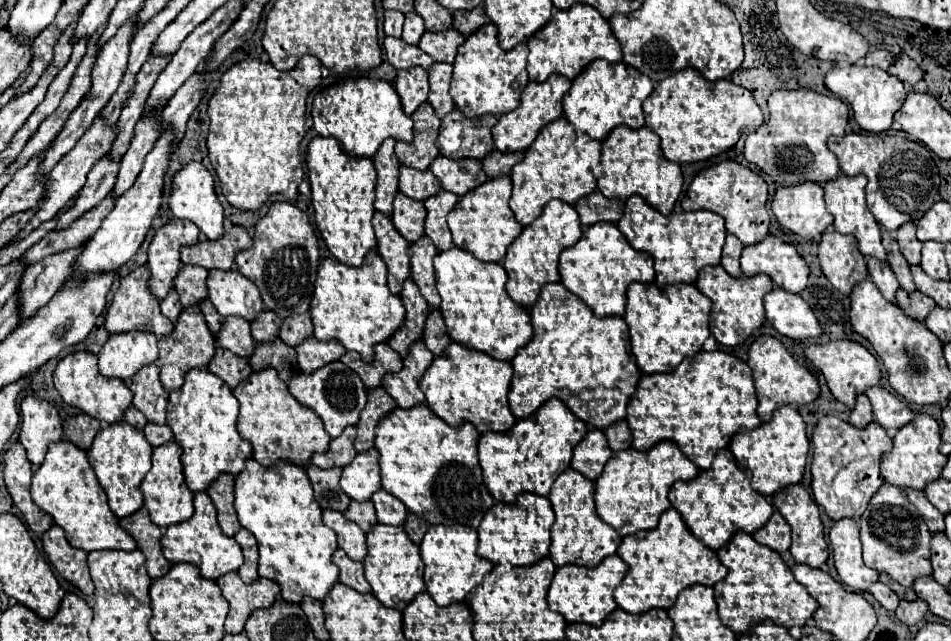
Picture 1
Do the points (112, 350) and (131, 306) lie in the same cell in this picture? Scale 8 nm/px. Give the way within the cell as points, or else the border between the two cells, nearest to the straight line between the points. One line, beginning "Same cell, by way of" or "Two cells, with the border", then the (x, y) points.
Two cells, with the border (111, 335), (122, 332), (128, 333), (132, 330), (143, 330), (153, 332), (159, 339)

